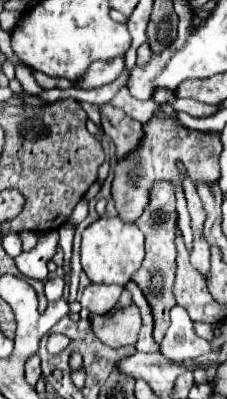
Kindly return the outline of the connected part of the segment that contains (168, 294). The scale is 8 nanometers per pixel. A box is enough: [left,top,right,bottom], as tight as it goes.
[131,183,177,343]

